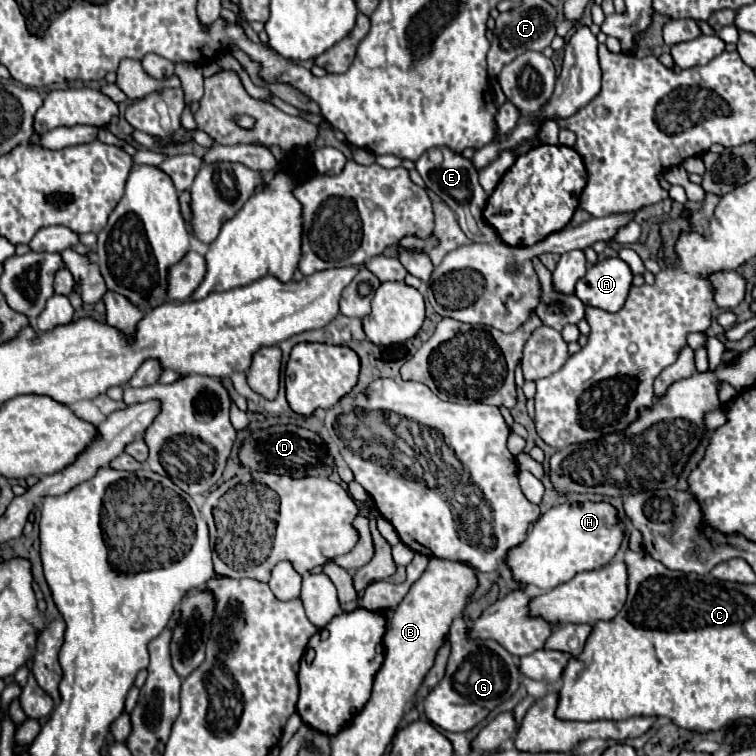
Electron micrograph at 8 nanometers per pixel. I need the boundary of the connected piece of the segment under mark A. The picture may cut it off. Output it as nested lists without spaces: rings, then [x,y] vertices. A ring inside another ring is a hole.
[[[606,258],[588,268],[586,276],[576,284],[576,296],[586,306],[618,312],[632,286],[632,270],[620,258]]]

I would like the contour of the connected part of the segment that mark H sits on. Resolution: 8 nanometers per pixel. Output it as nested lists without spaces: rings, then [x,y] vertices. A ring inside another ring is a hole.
[[[566,502],[544,512],[532,526],[526,540],[506,554],[512,578],[520,584],[534,584],[552,590],[568,582],[578,572],[598,570],[618,552],[624,540],[624,524],[618,520],[614,506],[606,502]]]

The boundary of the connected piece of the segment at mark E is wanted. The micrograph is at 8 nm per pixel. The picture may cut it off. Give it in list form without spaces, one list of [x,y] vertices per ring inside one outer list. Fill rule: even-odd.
[[[434,148],[434,150],[428,150],[426,154],[422,154],[422,158],[416,162],[416,170],[420,172],[420,176],[424,178],[428,190],[432,190],[434,194],[438,194],[452,210],[454,214],[458,216],[458,222],[460,222],[460,228],[462,232],[472,240],[472,242],[498,242],[500,236],[498,232],[484,220],[482,212],[486,208],[486,200],[488,200],[488,194],[482,190],[482,186],[478,184],[478,172],[474,170],[472,162],[462,158],[460,154],[454,154],[452,150],[446,150],[446,148]],[[468,216],[472,216],[472,222],[478,226],[480,234],[474,234],[468,226]]]

